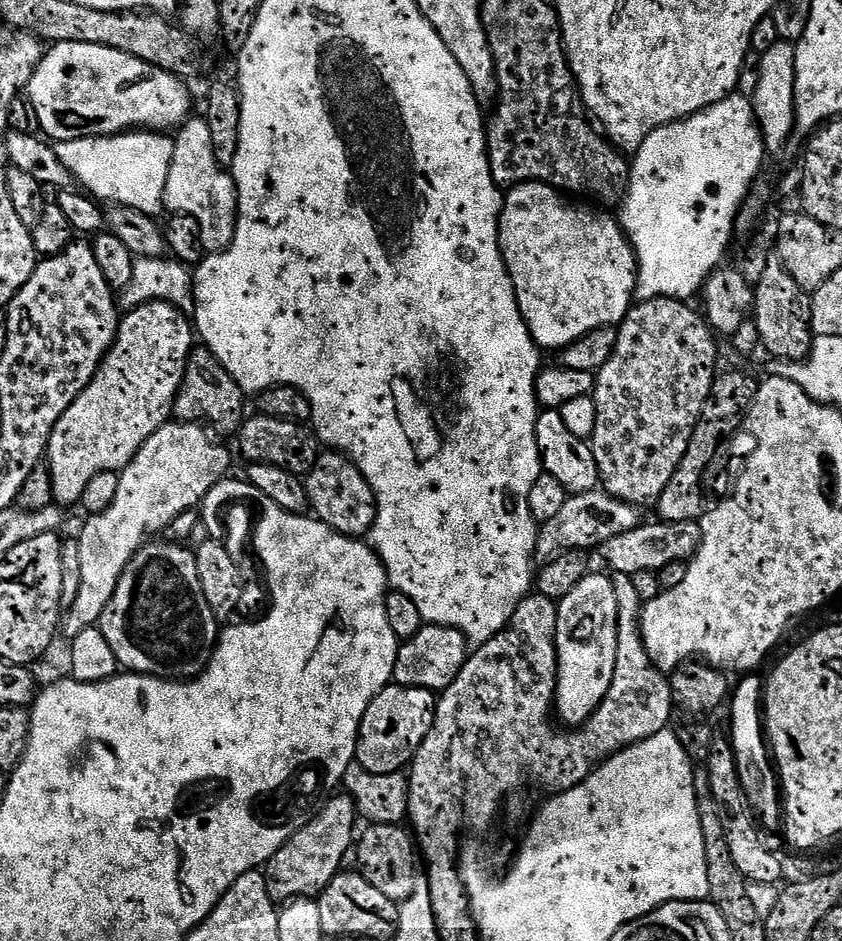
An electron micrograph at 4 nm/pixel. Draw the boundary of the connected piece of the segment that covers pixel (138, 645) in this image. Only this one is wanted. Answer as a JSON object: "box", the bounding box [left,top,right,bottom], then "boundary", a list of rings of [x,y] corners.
{"box":[98,542,222,680],"boundary":[[[156,542],[139,548],[120,575],[114,598],[106,602],[98,627],[106,634],[106,642],[110,642],[110,650],[114,650],[114,658],[121,669],[141,676],[161,676],[163,680],[191,680],[207,668],[222,628],[216,625],[218,617],[210,610],[206,594],[202,594],[195,551],[180,542],[152,543]]]}

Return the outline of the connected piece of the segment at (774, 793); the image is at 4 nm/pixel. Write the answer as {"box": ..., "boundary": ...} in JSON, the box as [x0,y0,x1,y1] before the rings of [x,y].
{"box":[730,674,782,829],"boundary":[[[756,674],[743,677],[740,685],[735,685],[730,696],[732,704],[732,736],[730,743],[736,755],[736,765],[744,794],[755,819],[765,829],[779,829],[782,824],[782,792],[778,787],[778,773],[766,743],[766,728],[762,723],[762,680]]]}

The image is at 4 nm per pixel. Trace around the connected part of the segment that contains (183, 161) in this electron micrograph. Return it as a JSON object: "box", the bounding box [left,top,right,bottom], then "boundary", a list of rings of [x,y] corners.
{"box":[164,118,236,253],"boundary":[[[189,118],[180,125],[174,136],[174,158],[170,162],[170,174],[166,178],[164,206],[169,213],[189,216],[202,226],[202,246],[205,253],[225,252],[236,233],[236,183],[225,165],[214,158],[214,142],[210,138],[210,126],[203,118]]]}

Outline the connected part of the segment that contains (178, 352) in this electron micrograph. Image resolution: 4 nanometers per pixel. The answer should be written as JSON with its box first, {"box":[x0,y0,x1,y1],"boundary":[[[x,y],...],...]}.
{"box":[46,300,194,506],"boundary":[[[164,300],[140,304],[123,313],[116,341],[104,355],[104,361],[96,371],[96,377],[85,386],[82,394],[58,418],[50,434],[46,453],[48,473],[52,479],[52,499],[61,506],[79,505],[82,494],[94,474],[123,472],[138,454],[138,450],[161,428],[169,423],[176,406],[176,395],[186,370],[188,355],[194,347],[194,324],[185,313]]]}

